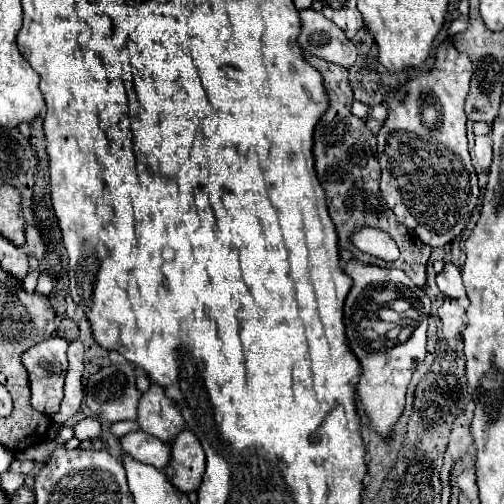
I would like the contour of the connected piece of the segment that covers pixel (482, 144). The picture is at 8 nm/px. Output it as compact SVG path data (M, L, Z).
M485 135L485 137L475 137L475 147L473 147L473 151L475 151L475 157L477 157L477 161L479 161L479 165L481 165L481 169L483 171L487 171L489 169L489 165L491 165L491 137L489 135Z

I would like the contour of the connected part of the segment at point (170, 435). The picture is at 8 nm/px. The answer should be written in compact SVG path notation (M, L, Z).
M151 383L151 387L143 393L137 421L143 431L167 443L171 443L185 429L185 419L179 405L175 405L157 383Z

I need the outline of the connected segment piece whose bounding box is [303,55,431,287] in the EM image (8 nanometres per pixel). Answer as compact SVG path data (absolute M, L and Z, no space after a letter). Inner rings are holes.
M303 55L303 57L305 57L305 61L309 65L313 65L321 73L323 87L325 87L327 97L329 97L329 107L327 107L325 115L321 115L321 119L315 125L313 155L315 155L315 171L317 171L319 183L325 189L329 215L331 215L331 219L335 223L335 229L337 229L339 247L341 249L349 249L365 265L379 265L379 267L401 269L401 271L407 273L407 277L417 287L423 287L425 285L425 267L427 267L427 259L429 259L431 249L425 247L425 243L421 243L419 239L415 239L409 233L409 229L403 227L397 221L397 217L381 203L381 191L379 191L381 167L379 167L377 157L375 157L377 139L367 129L367 125L351 113L353 91L351 91L351 85L349 85L347 69L341 67L341 65L325 63L323 59L317 59L313 55ZM373 201L377 203L375 209L373 209ZM363 225L377 227L377 229L383 229L385 233L389 233L393 237L393 241L399 245L401 257L397 261L387 263L383 259L377 259L377 257L367 255L367 253L359 251L357 247L353 247L351 241L349 241L349 237L351 237L353 229L363 227Z

